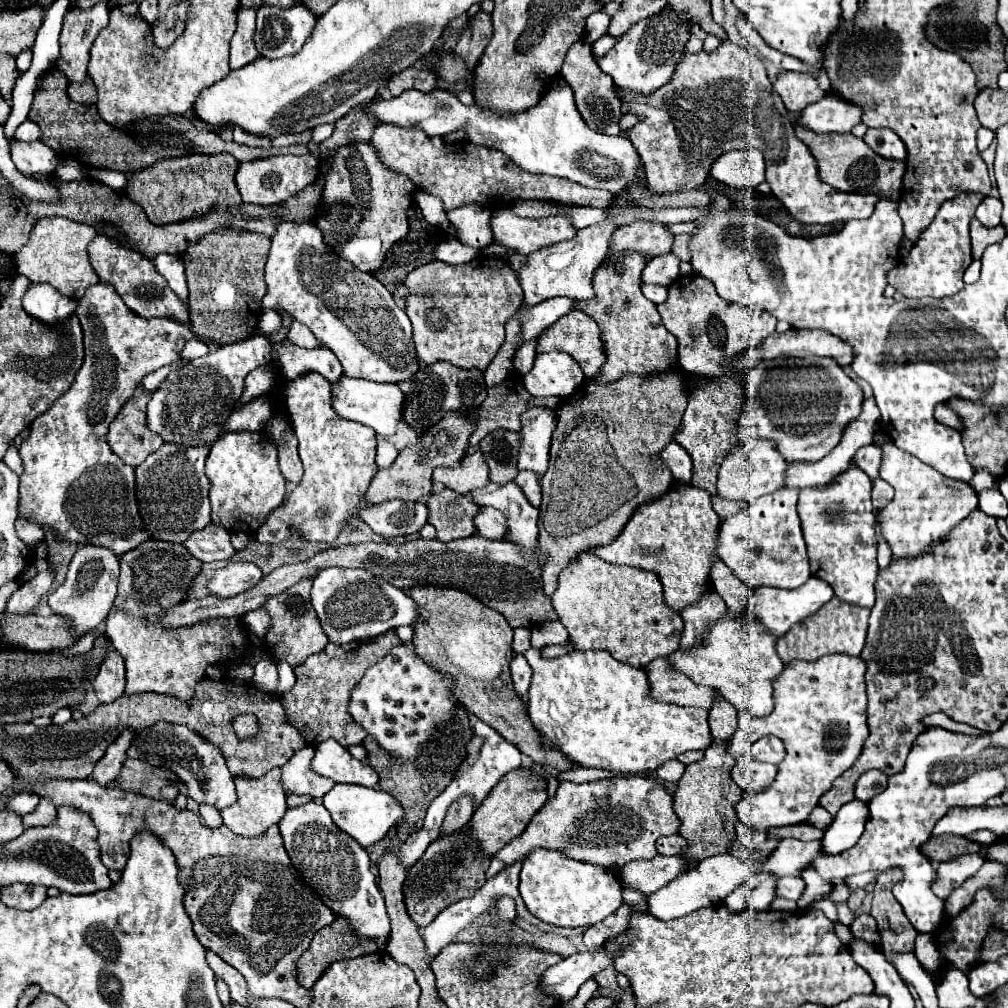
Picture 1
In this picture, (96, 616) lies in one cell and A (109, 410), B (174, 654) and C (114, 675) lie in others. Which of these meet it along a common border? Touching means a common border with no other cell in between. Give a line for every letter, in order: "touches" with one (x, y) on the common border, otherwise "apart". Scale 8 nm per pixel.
A: touches (101, 547)
B: touches (116, 589)
C: apart

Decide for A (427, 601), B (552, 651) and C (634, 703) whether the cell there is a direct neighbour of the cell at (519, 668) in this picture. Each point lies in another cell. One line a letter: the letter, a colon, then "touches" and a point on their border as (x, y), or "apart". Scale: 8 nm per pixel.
A: touches (512, 681)
B: apart
C: touches (531, 676)

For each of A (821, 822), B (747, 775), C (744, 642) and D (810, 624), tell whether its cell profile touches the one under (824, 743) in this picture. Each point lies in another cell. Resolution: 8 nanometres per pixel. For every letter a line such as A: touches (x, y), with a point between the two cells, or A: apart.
A: touches (809, 814)
B: touches (763, 788)
C: touches (773, 695)
D: touches (822, 657)

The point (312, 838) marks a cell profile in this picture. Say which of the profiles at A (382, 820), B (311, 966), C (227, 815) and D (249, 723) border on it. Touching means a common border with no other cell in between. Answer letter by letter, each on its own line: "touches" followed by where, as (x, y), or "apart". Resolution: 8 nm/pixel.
A: touches (339, 828)
B: touches (357, 934)
C: touches (283, 816)
D: apart

